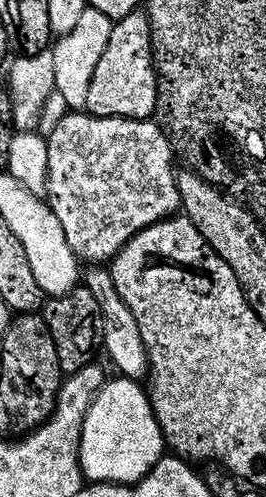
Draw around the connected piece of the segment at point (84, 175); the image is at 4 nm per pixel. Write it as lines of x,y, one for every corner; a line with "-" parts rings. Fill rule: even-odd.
68,112
47,139
46,201
54,216
58,216
58,224
62,224
62,232
66,232
66,244
70,244
77,259
88,264
107,263
142,228
173,217
180,210
177,171
172,170
172,146
155,121
143,118
95,118
87,112

